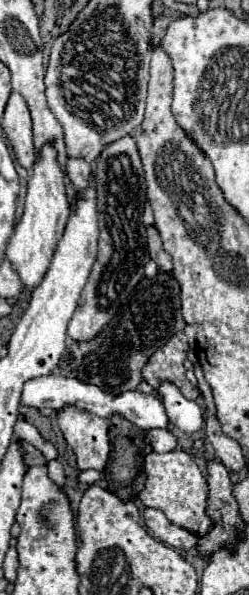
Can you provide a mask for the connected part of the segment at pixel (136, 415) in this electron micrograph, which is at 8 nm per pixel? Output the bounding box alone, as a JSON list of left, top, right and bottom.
[21,375,169,431]

